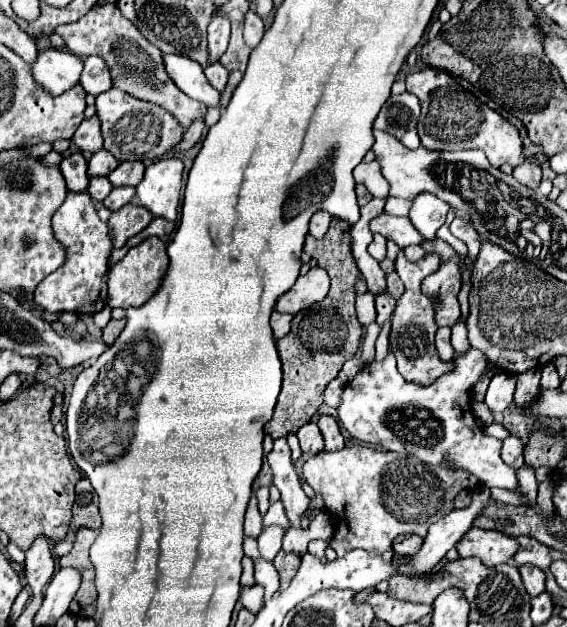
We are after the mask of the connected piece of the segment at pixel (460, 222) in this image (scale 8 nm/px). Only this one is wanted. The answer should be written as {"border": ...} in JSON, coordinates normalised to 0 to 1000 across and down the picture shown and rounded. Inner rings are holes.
{"border":[[[802,348],[802,351],[795,354],[795,370],[799,370],[799,376],[806,376],[813,386],[824,389],[827,408],[841,415],[845,399],[848,399],[848,376],[845,376],[841,367],[831,360],[831,354],[824,354],[824,351],[817,351],[817,348]]]}

